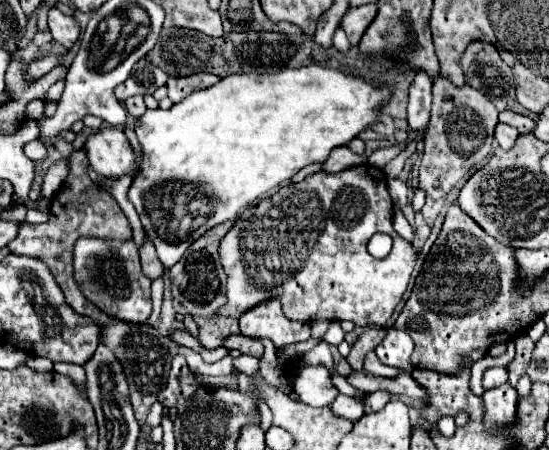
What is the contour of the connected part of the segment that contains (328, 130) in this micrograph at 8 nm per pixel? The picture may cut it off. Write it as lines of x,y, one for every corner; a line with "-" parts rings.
313,64
297,70
283,68
275,74
249,72
227,76
207,90
189,94
169,110
147,110
135,124
143,162
127,196
135,206
149,240
155,244
163,266
171,268
199,236
213,226
231,220
253,200
274,192
303,166
327,160
335,146
347,144
377,120
377,112
387,96
387,90
377,90
371,82

